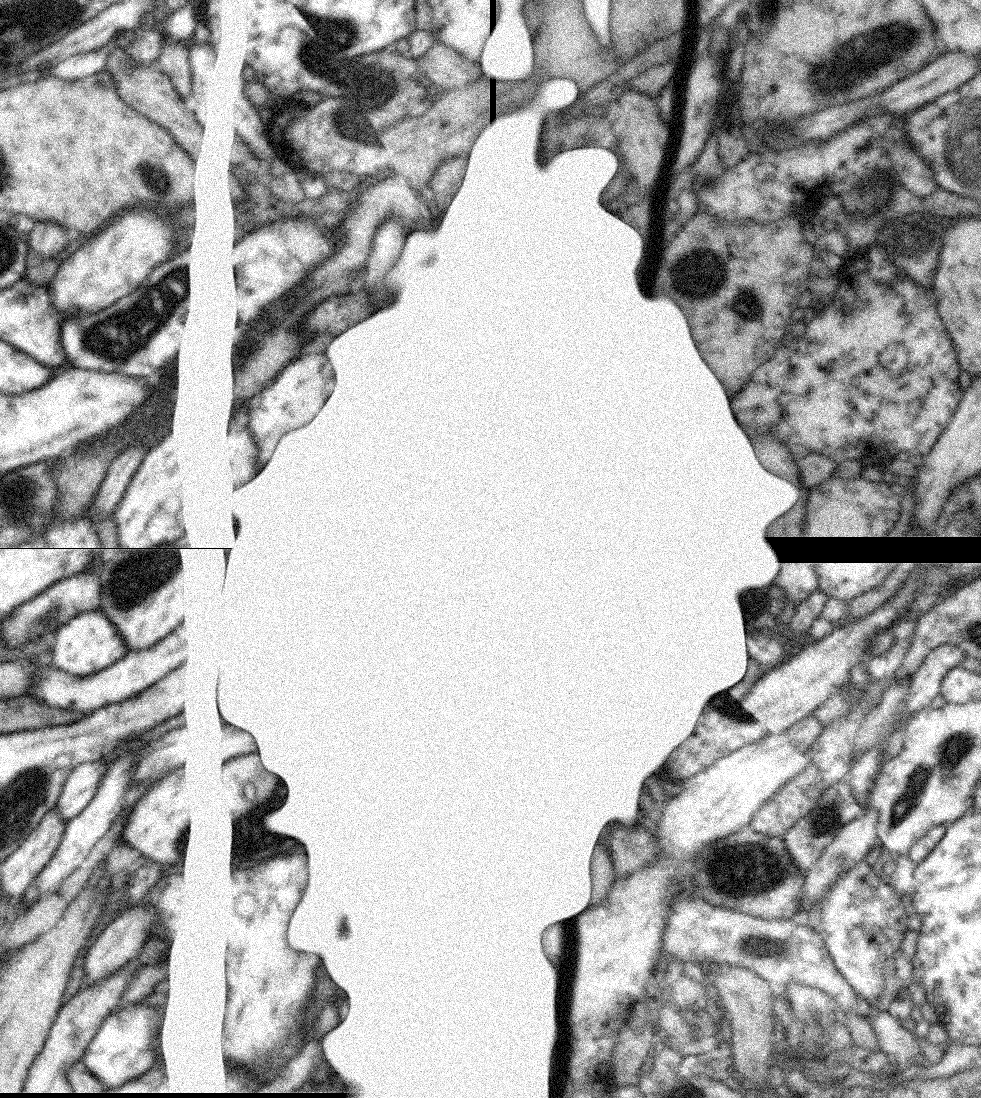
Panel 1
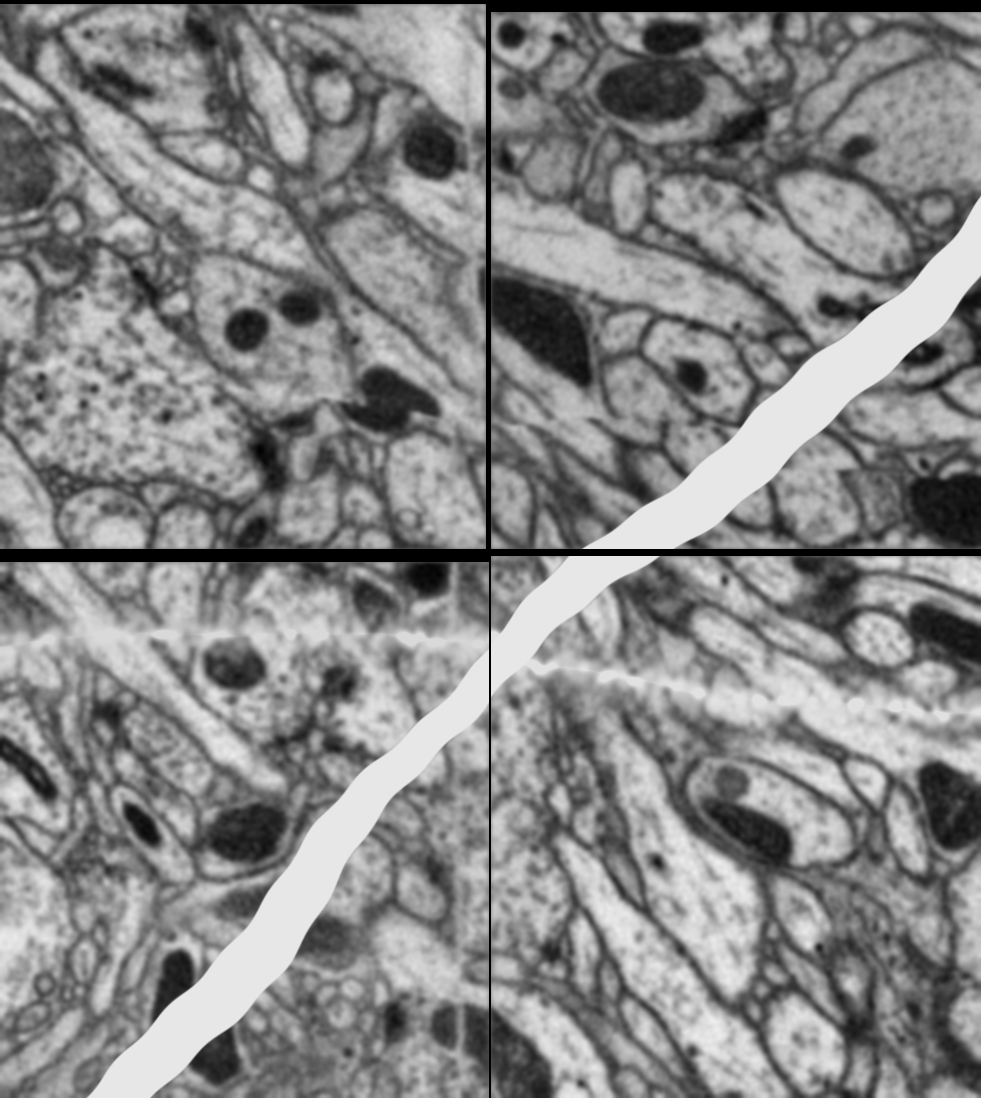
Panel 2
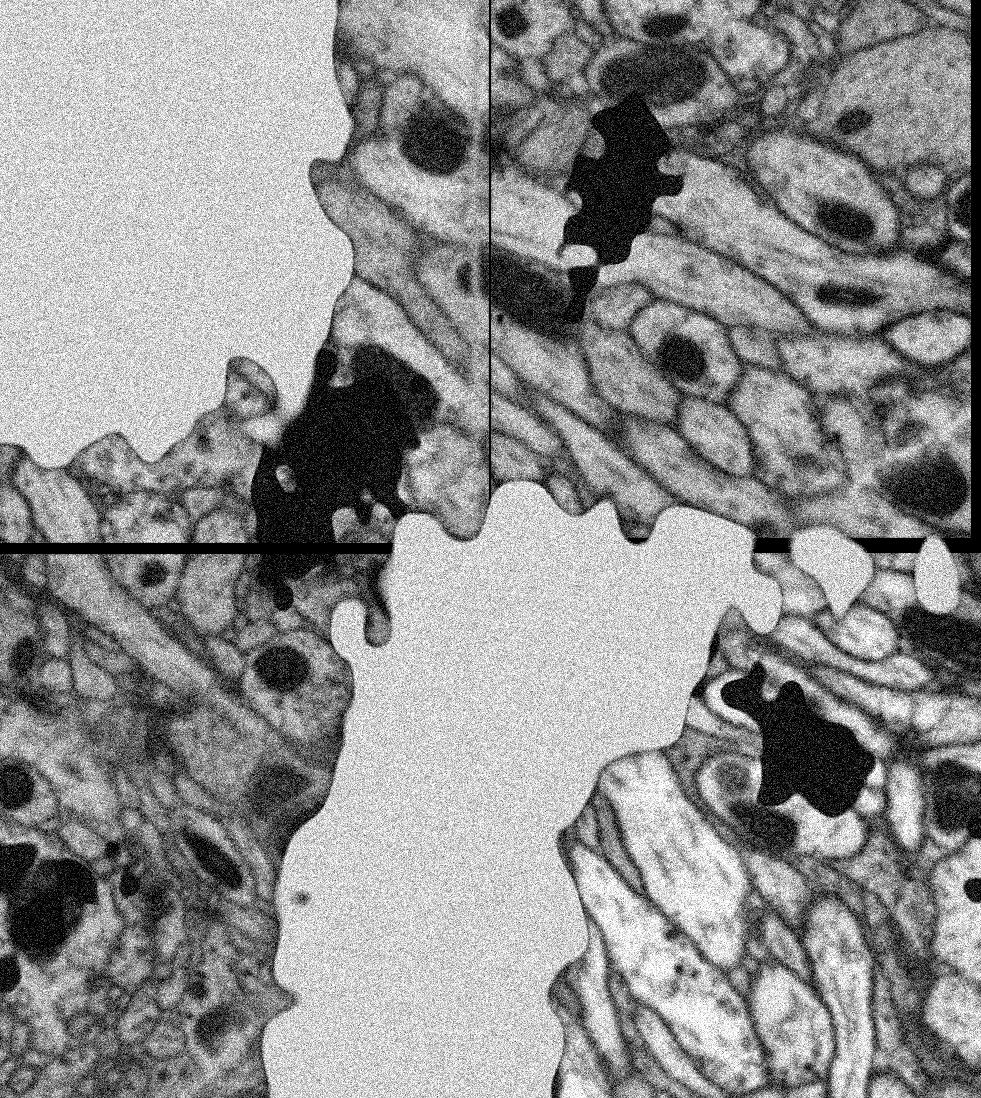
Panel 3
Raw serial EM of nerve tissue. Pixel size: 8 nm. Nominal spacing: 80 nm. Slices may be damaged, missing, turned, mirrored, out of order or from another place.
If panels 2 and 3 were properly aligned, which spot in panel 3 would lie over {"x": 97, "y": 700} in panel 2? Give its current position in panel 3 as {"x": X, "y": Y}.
{"x": 151, "y": 711}

